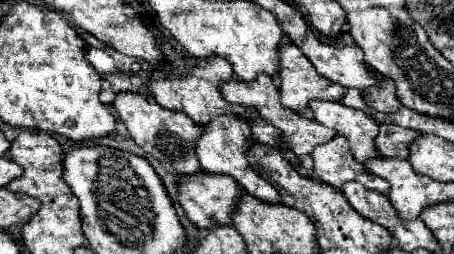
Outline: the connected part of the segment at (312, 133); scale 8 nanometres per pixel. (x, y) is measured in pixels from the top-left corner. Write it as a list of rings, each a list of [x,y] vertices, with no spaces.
[[[259,74],[257,80],[253,82],[239,82],[239,80],[231,80],[227,82],[225,86],[221,86],[221,94],[227,102],[231,104],[239,104],[239,106],[255,106],[257,112],[261,114],[261,118],[269,124],[273,124],[275,128],[279,128],[283,132],[283,144],[293,150],[297,156],[305,156],[305,154],[311,154],[315,146],[319,144],[325,144],[329,142],[333,136],[337,136],[335,130],[329,130],[327,126],[321,126],[319,122],[315,120],[309,120],[289,108],[285,108],[281,102],[279,102],[279,88],[277,84],[273,82],[273,76],[269,74]]]

